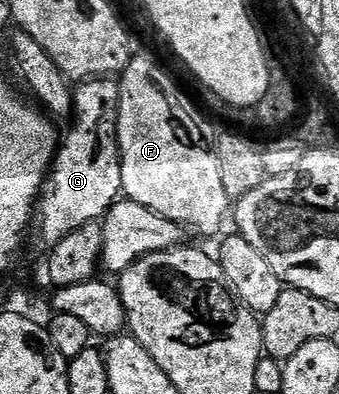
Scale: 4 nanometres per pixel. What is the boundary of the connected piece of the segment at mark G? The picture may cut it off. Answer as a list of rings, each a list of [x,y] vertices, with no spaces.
[[[114,79],[83,81],[74,89],[70,130],[61,138],[54,166],[36,206],[38,237],[52,247],[76,227],[101,222],[115,201],[123,196],[122,159],[118,156],[118,108],[120,85]]]

